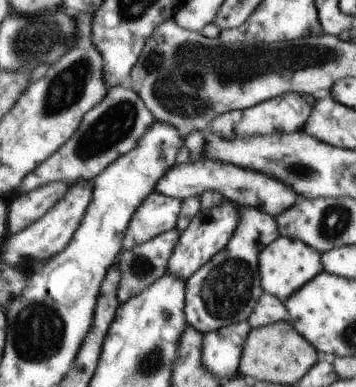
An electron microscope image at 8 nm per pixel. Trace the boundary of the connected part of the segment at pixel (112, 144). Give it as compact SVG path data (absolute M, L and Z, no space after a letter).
M121 85L111 88L104 100L84 115L78 130L52 156L30 172L16 192L27 193L51 182L70 185L78 180L93 180L112 162L130 152L154 121L152 112L134 90Z

